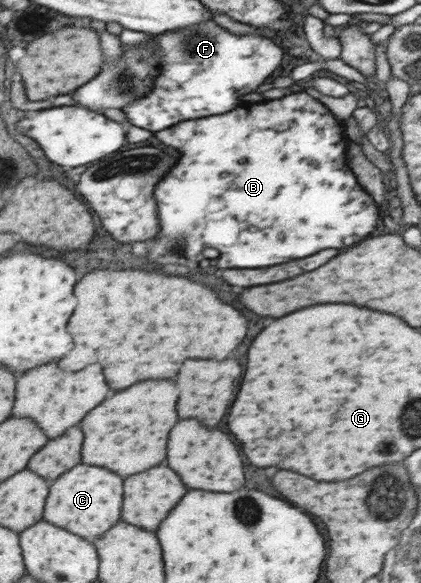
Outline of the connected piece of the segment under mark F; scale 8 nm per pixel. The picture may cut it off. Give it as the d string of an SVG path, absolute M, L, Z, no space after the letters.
M206 20L188 29L155 35L123 29L119 38L123 45L151 47L158 58L160 73L156 78L156 88L125 107L125 114L133 126L139 126L151 132L165 130L181 120L223 114L237 108L239 98L243 94L253 92L259 84L263 84L269 78L269 74L275 68L283 67L285 56L283 48L271 39L256 33L233 34L231 32L229 34L227 29L219 26L214 20Z

